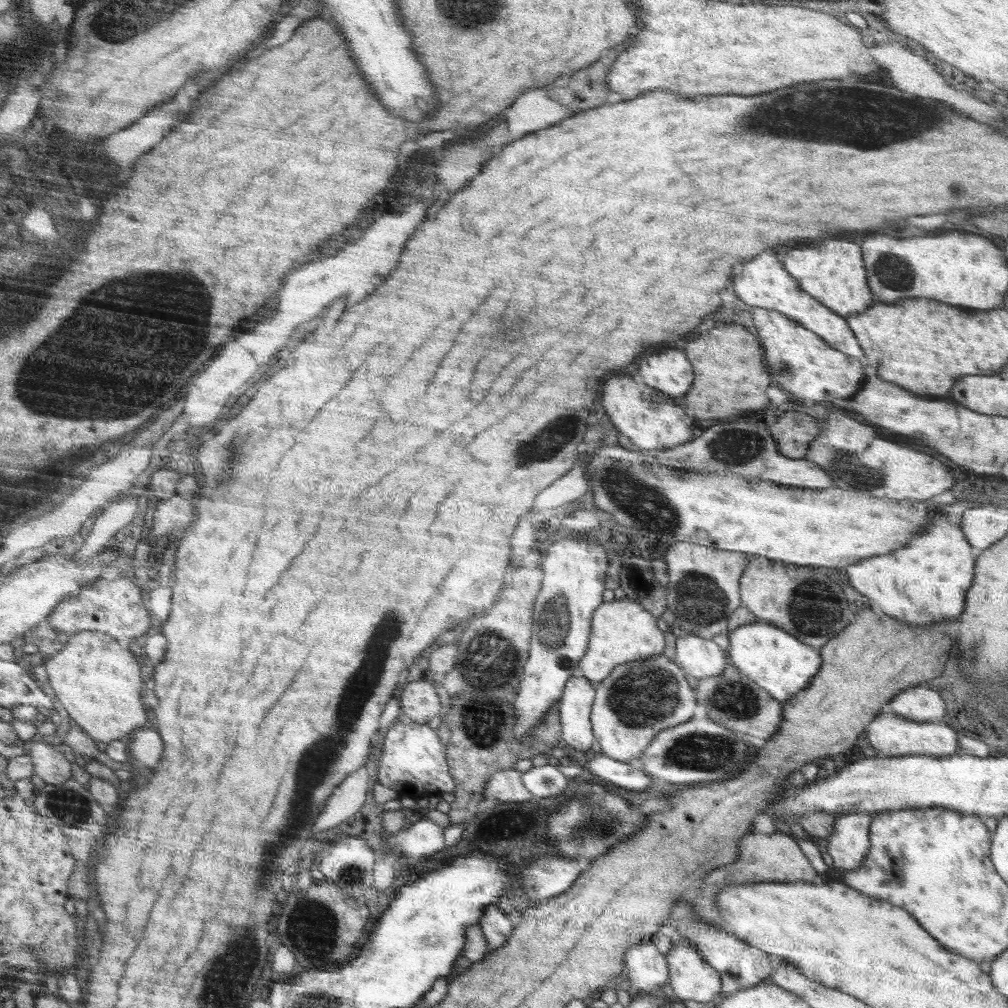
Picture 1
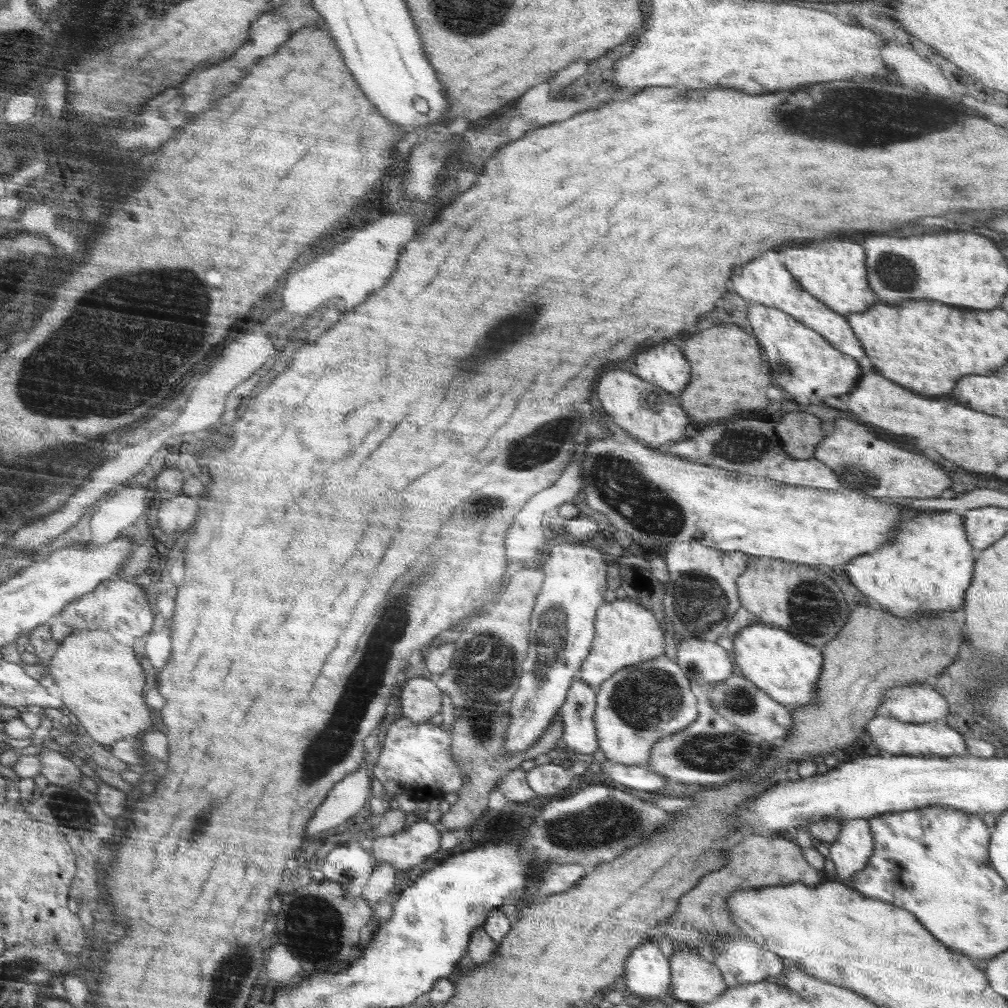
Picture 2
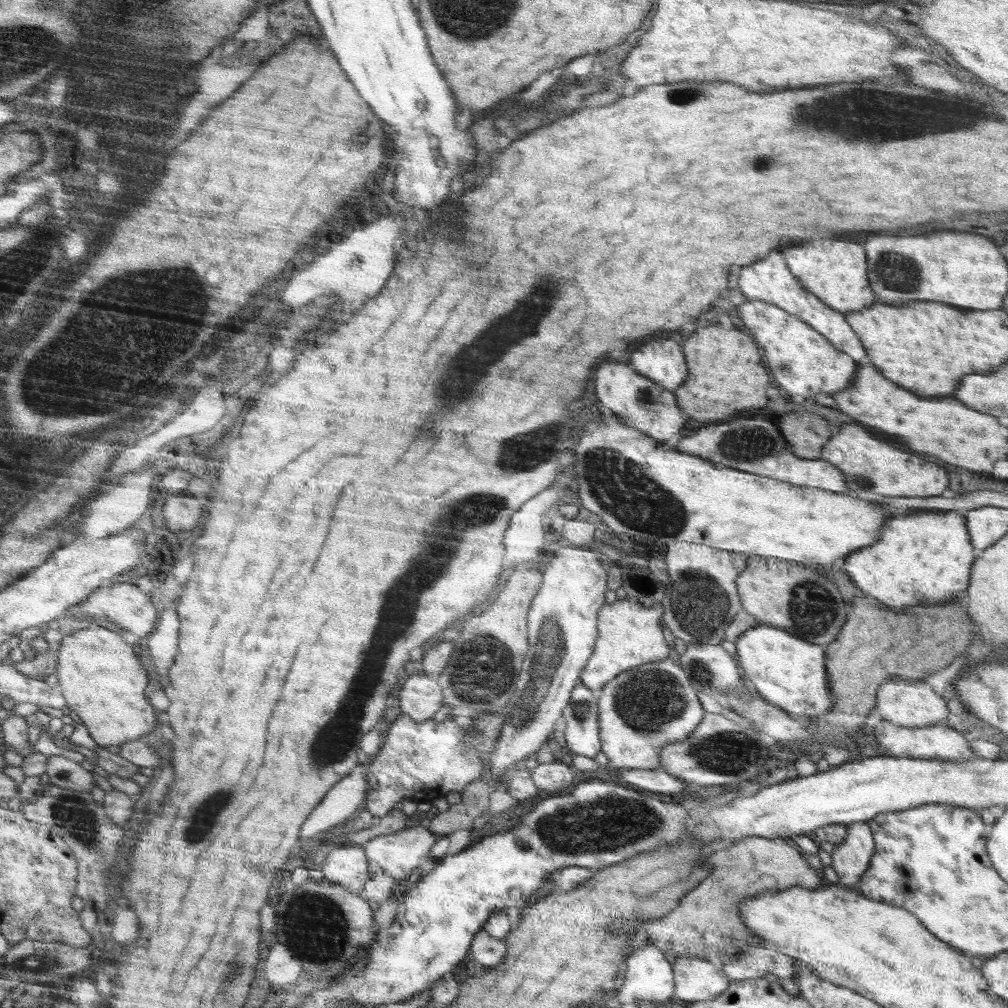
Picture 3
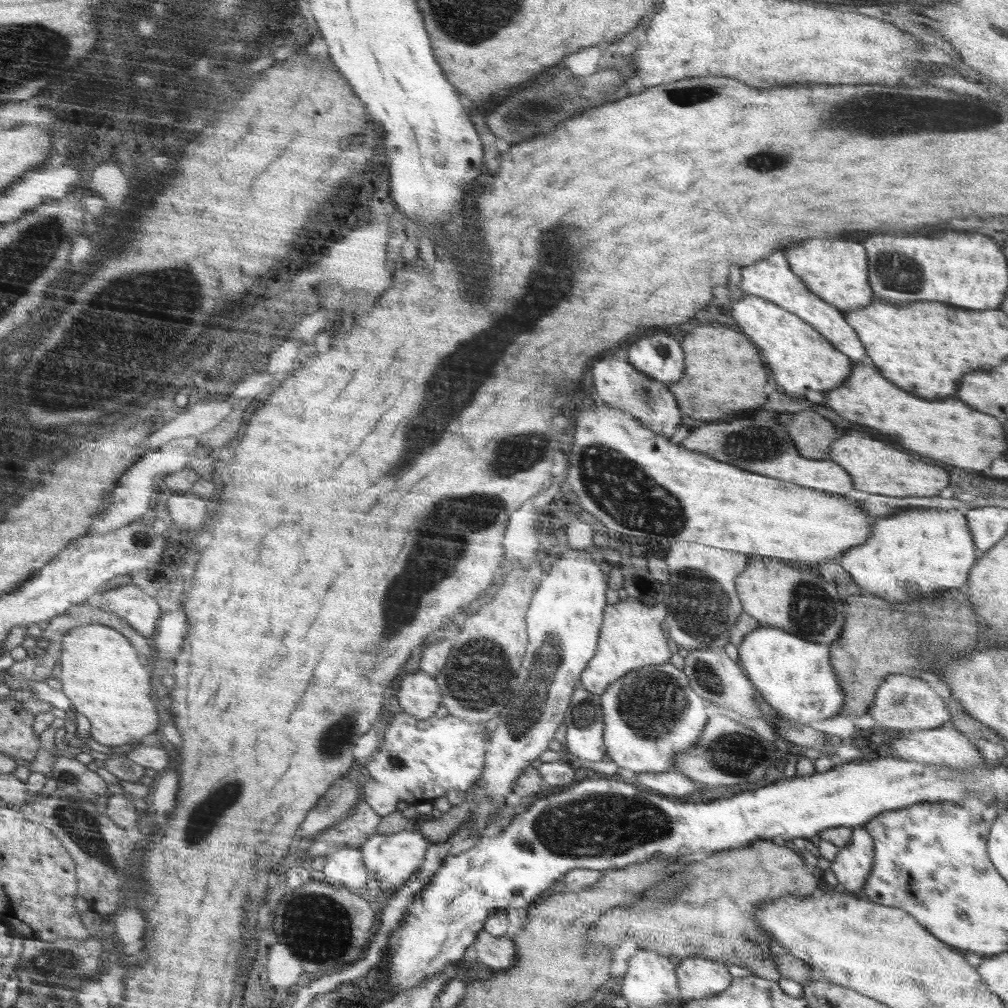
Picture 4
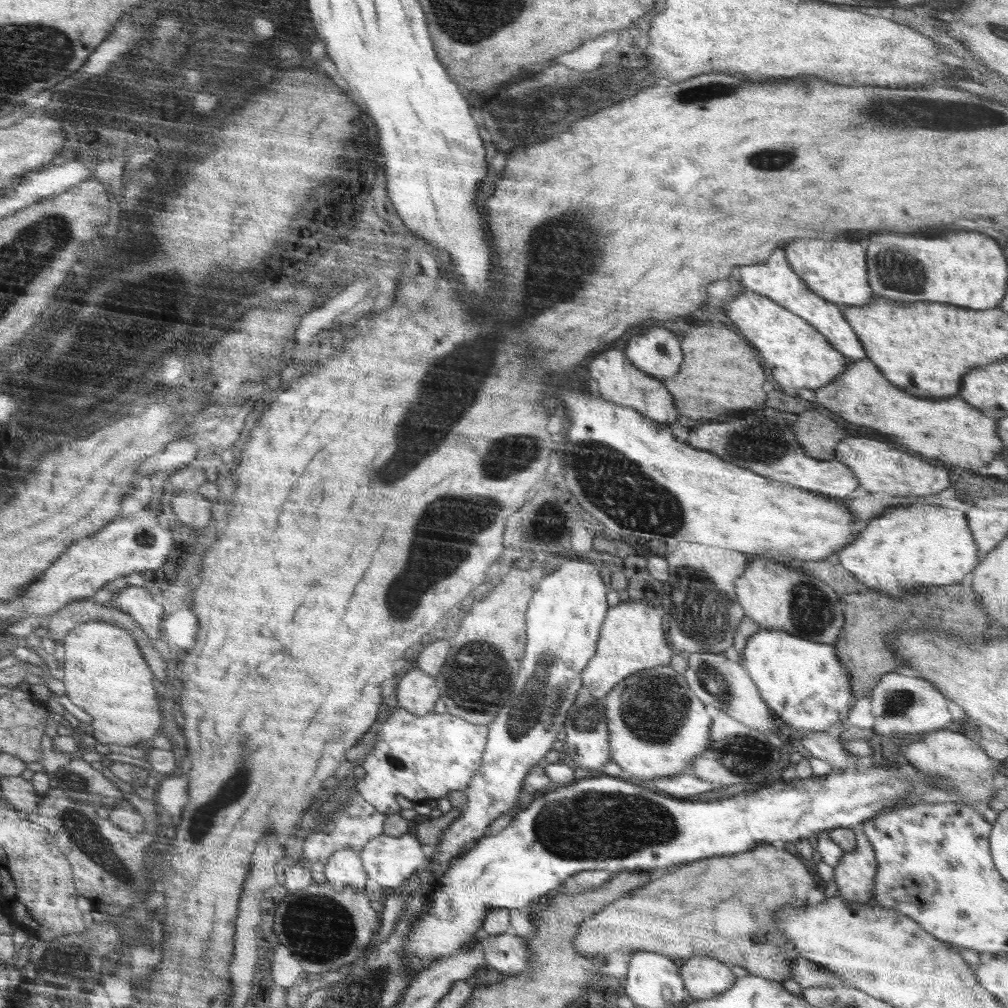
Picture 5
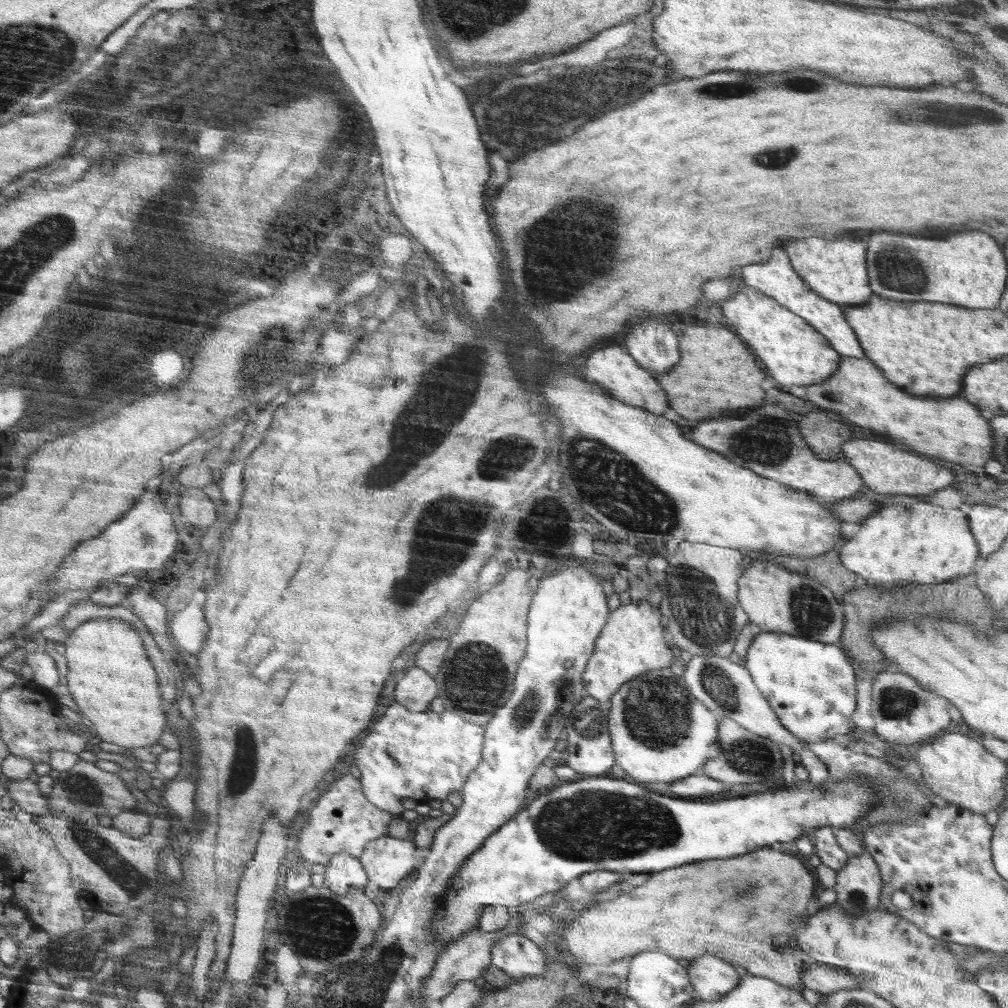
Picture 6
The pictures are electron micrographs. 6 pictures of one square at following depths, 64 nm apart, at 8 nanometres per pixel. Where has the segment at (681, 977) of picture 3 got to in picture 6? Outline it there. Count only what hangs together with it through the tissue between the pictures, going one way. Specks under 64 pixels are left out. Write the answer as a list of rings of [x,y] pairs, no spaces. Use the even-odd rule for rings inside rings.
[[[704,955],[690,961],[686,973],[697,1001],[718,1001],[734,990],[741,980],[735,964],[714,955]]]

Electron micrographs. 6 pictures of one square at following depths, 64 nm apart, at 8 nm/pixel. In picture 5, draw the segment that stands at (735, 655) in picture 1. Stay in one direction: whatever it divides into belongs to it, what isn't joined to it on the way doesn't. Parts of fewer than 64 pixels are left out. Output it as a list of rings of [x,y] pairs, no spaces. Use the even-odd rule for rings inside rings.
[[[760,629],[749,636],[740,663],[757,686],[762,700],[775,711],[789,732],[826,733],[830,726],[846,720],[853,707],[850,675],[832,644],[790,636],[782,630]]]

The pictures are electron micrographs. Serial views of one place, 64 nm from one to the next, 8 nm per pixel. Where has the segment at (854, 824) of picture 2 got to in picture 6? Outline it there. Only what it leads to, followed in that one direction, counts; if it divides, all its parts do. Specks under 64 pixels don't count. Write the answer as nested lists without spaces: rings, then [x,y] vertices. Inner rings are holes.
[[[868,850],[850,856],[846,866],[836,871],[834,890],[839,910],[846,916],[862,916],[880,910],[882,881],[879,868]]]

